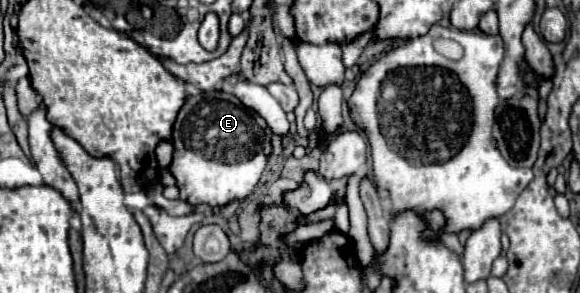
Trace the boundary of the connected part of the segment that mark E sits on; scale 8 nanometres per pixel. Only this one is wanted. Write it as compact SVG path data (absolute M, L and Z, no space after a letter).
M215 91L187 99L175 121L173 147L175 153L169 171L177 181L181 199L195 207L201 203L209 207L223 207L233 201L243 201L255 189L265 169L267 155L271 153L271 129L255 111L247 109L235 95Z

